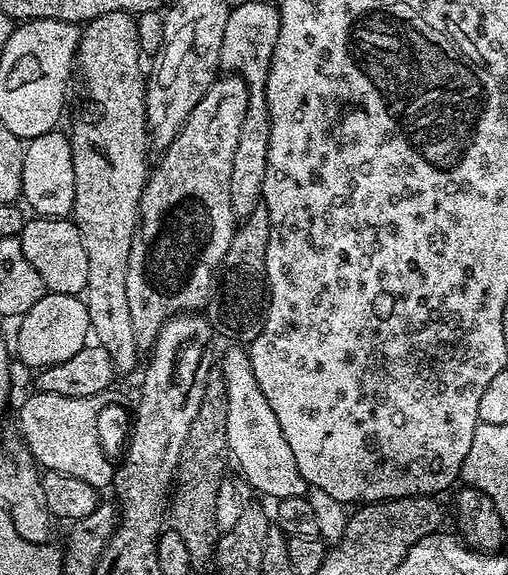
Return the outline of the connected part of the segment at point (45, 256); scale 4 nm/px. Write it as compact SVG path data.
M36 215L25 220L19 238L26 260L29 261L30 267L34 267L34 271L38 271L47 292L83 294L90 263L86 259L86 247L82 247L82 235L75 220Z

